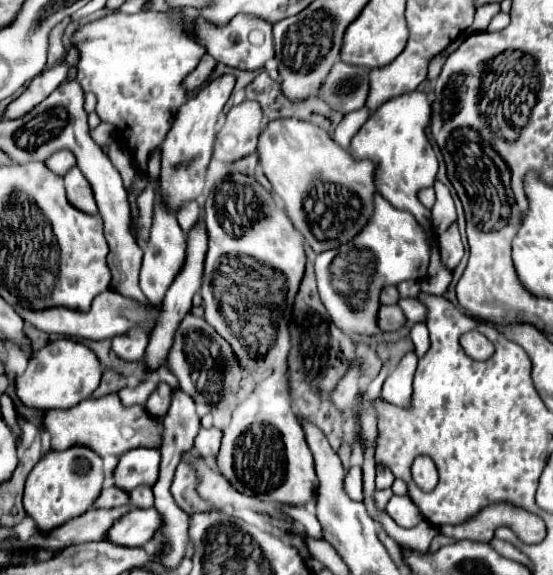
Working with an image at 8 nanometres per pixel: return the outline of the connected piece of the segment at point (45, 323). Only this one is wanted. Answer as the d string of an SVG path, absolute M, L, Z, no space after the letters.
M102 292L94 298L92 308L88 312L78 312L78 310L70 310L70 308L46 308L46 312L18 312L22 316L24 322L30 322L32 326L36 326L42 332L54 332L54 334L62 334L62 336L74 336L74 338L88 338L88 340L108 340L120 334L126 334L132 326L136 326L136 322L144 324L148 330L154 328L154 320L160 314L158 308L144 308L140 304L136 304L130 298L120 296L118 292Z

